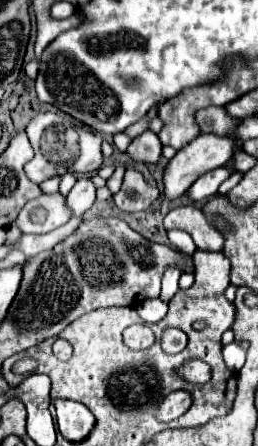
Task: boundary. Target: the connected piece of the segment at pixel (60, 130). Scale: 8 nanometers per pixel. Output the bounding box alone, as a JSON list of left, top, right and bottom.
[25,113,103,183]

